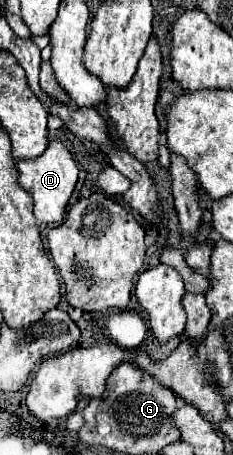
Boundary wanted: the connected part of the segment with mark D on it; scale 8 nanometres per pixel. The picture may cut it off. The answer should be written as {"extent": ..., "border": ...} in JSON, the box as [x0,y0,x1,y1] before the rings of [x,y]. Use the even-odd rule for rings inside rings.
{"extent":[16,141,78,225],"border":[[[50,141],[46,151],[40,157],[34,159],[22,159],[16,163],[18,167],[18,181],[20,185],[32,193],[34,197],[34,217],[40,225],[48,223],[62,223],[66,215],[66,205],[68,199],[74,191],[74,185],[78,181],[78,165],[72,157],[72,153],[60,143],[60,141]]]}

